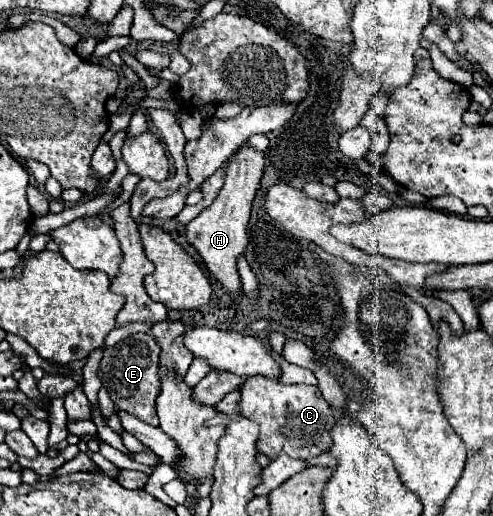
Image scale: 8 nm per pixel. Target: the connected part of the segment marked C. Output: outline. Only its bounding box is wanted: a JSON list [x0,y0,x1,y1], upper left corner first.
[240,376,336,496]

